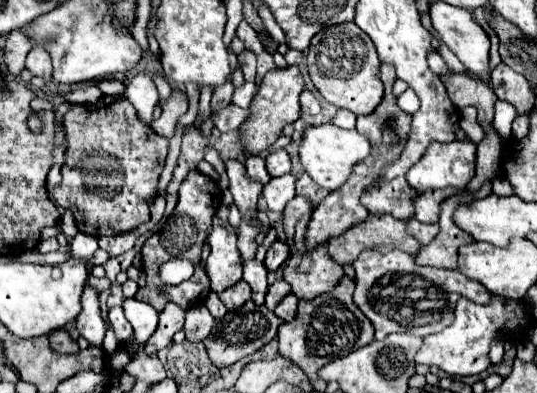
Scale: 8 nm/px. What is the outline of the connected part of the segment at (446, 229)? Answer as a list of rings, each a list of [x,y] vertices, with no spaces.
[[[484,185],[478,193],[462,193],[456,197],[450,197],[442,203],[442,213],[440,213],[440,233],[432,243],[420,249],[416,255],[416,263],[424,267],[440,267],[440,269],[456,269],[456,259],[458,259],[458,247],[472,243],[474,239],[458,229],[452,221],[454,211],[458,209],[460,203],[464,201],[474,201],[480,197],[486,197],[486,193],[492,191],[492,185]]]

